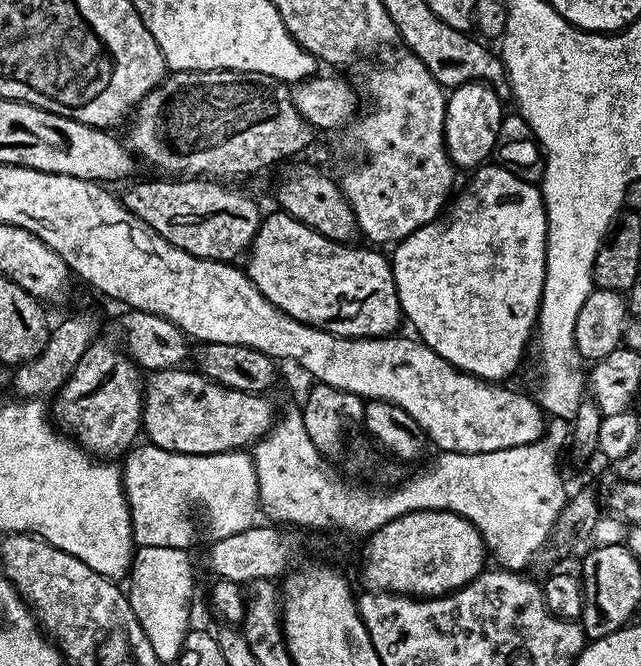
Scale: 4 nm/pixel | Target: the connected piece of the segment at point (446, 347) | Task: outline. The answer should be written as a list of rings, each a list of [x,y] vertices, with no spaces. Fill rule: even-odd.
[[[496,162],[475,169],[473,176],[476,177],[465,186],[464,193],[460,197],[457,195],[451,201],[446,215],[441,214],[432,223],[414,230],[414,234],[399,241],[390,252],[392,277],[400,299],[400,311],[403,319],[407,323],[408,320],[412,323],[413,330],[417,332],[413,333],[418,337],[420,343],[426,345],[430,350],[434,350],[434,354],[441,356],[447,364],[451,364],[459,372],[466,372],[478,380],[489,382],[504,382],[507,381],[504,380],[507,376],[515,374],[516,367],[519,366],[520,359],[524,356],[524,347],[528,344],[528,336],[530,340],[536,327],[536,316],[540,313],[540,295],[544,289],[544,255],[548,244],[548,215],[544,209],[544,197],[537,185],[535,188],[534,185],[519,180],[515,175],[519,176],[511,167],[501,166]]]

